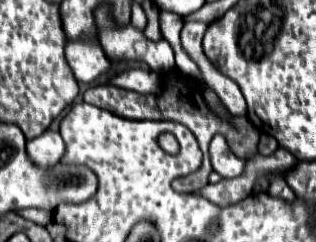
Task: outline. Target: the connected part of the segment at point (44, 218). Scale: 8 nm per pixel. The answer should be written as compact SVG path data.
M22 209L18 211L22 217L38 223L38 225L48 225L52 221L52 213L50 211L44 211L44 209Z

